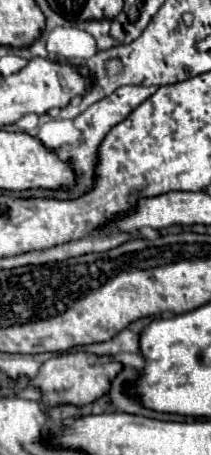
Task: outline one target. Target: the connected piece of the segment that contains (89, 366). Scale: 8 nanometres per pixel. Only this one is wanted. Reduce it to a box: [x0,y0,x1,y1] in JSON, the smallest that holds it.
[30,351,122,405]

